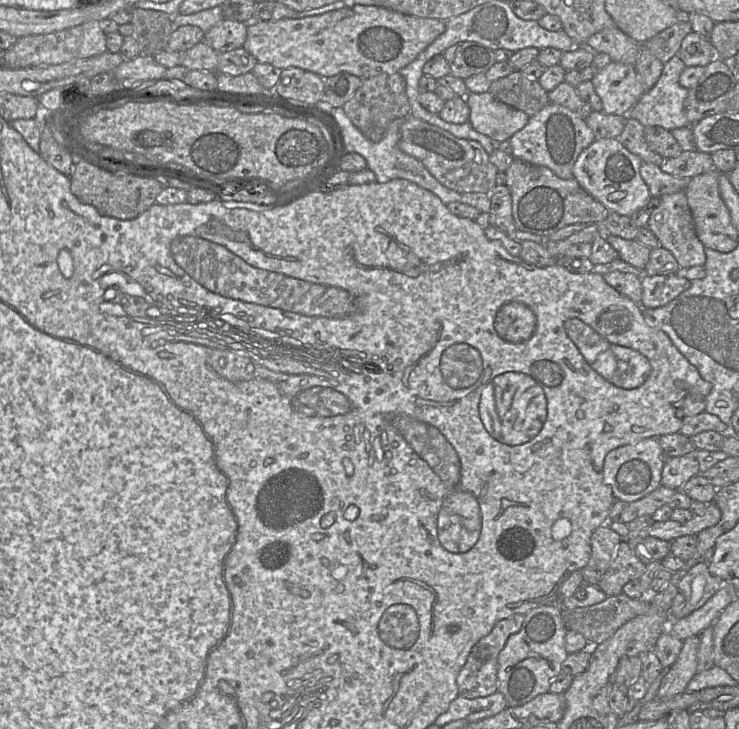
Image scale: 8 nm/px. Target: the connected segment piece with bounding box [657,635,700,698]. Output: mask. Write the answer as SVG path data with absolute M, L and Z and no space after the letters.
M692 636L683 641L681 652L661 678L658 698L668 698L685 692L687 684L698 673L698 648L700 636Z

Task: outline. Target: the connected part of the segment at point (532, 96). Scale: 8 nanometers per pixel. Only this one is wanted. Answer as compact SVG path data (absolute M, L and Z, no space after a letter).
M520 71L491 82L488 92L499 102L529 117L549 104L548 92L536 79L528 78Z

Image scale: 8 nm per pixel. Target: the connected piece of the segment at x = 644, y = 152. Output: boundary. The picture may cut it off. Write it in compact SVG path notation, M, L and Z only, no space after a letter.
M627 117L624 130L617 139L631 153L639 156L643 162L660 166L666 159L648 147L644 130L645 126L638 120Z

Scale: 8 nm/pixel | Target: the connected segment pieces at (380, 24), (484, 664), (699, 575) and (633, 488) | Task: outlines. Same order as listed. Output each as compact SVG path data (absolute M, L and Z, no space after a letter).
M354 5L299 19L252 20L247 24L247 38L243 48L259 63L271 64L281 70L296 67L315 73L322 78L345 72L363 80L382 73L398 72L415 60L445 29L445 21L440 19L411 16L378 5Z
M515 614L498 621L491 632L473 646L456 679L459 695L473 699L498 691L498 655L509 636L521 629L524 616Z
M705 561L697 562L678 582L679 592L686 599L681 617L686 617L700 608L722 585L723 583L710 573Z
M646 438L635 444L611 450L604 459L603 481L610 486L613 496L624 502L637 501L661 485L665 455L658 438Z

